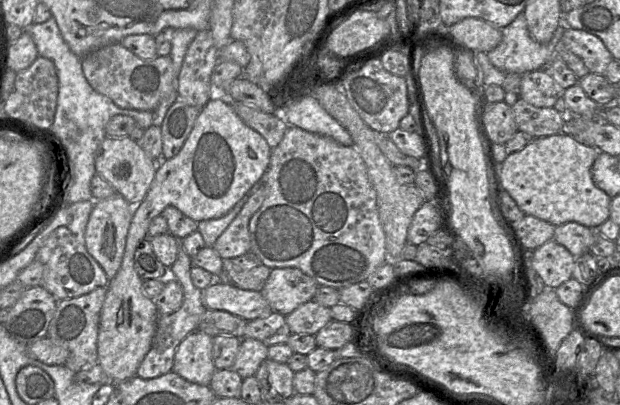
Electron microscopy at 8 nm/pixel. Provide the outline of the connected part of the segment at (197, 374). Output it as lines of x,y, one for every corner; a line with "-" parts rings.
196,330
177,347
172,371
189,382
209,386
216,371
212,351
213,337

